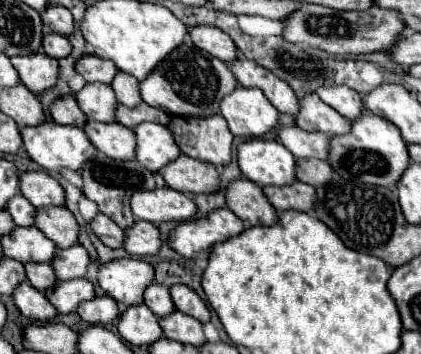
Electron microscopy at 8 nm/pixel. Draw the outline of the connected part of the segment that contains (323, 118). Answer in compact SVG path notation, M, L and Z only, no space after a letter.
M315 93L299 99L295 123L305 131L321 131L327 135L349 131L349 121L343 115L339 115L333 107L327 107Z

